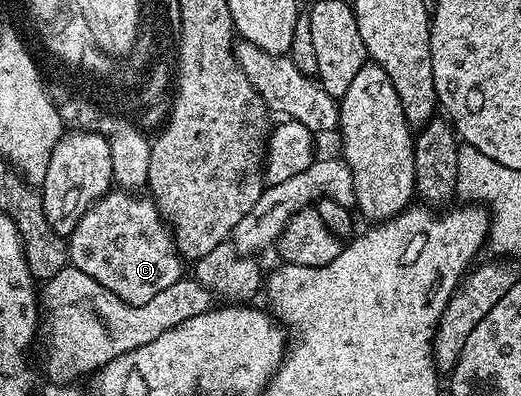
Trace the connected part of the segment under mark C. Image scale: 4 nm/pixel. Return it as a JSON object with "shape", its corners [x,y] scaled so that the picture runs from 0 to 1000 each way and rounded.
{"shape":[[[209,480],[167,530],[155,558],[148,558],[148,578],[140,578],[132,598],[132,664],[134,672],[155,679],[155,689],[171,689],[171,699],[179,699],[186,720],[209,730],[209,740],[217,740],[232,760],[255,770],[278,770],[278,760],[301,750],[309,730],[324,730],[324,720],[355,694],[355,657],[336,626],[336,596],[307,543],[296,503],[250,480]]]}

